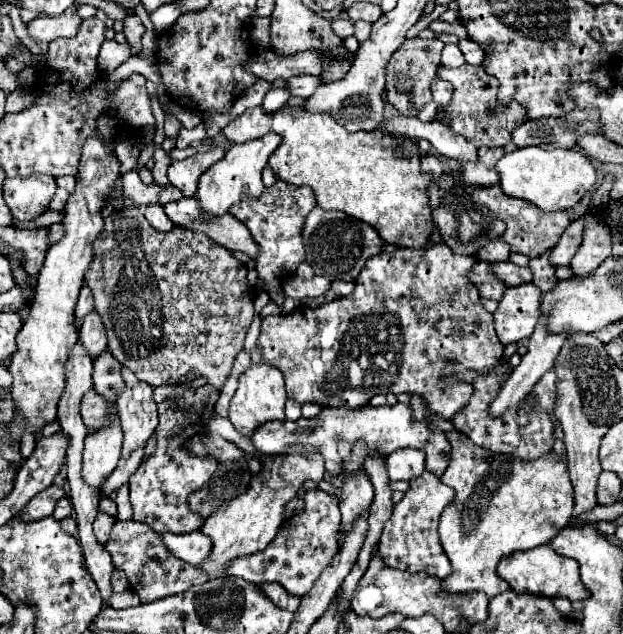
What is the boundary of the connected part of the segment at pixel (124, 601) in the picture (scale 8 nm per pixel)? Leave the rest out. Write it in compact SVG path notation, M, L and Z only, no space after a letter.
M126 591L121 594L113 594L113 600L109 602L109 606L115 609L126 609L141 604L139 596L132 591Z

